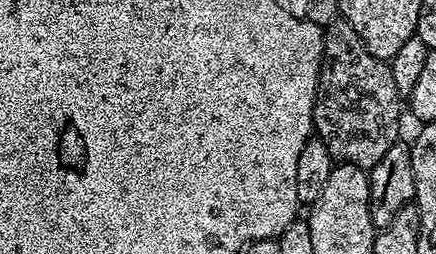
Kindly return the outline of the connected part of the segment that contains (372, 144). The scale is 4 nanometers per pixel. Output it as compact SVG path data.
M337 19L334 23L323 26L323 31L320 78L316 84L316 102L312 112L315 136L326 143L333 162L371 171L378 163L378 159L382 159L382 155L386 155L386 151L390 151L390 147L397 144L402 95L398 87L394 87L391 64L370 55L370 51L366 51L366 43L362 43L358 31L354 31L354 27L350 27L348 21Z

